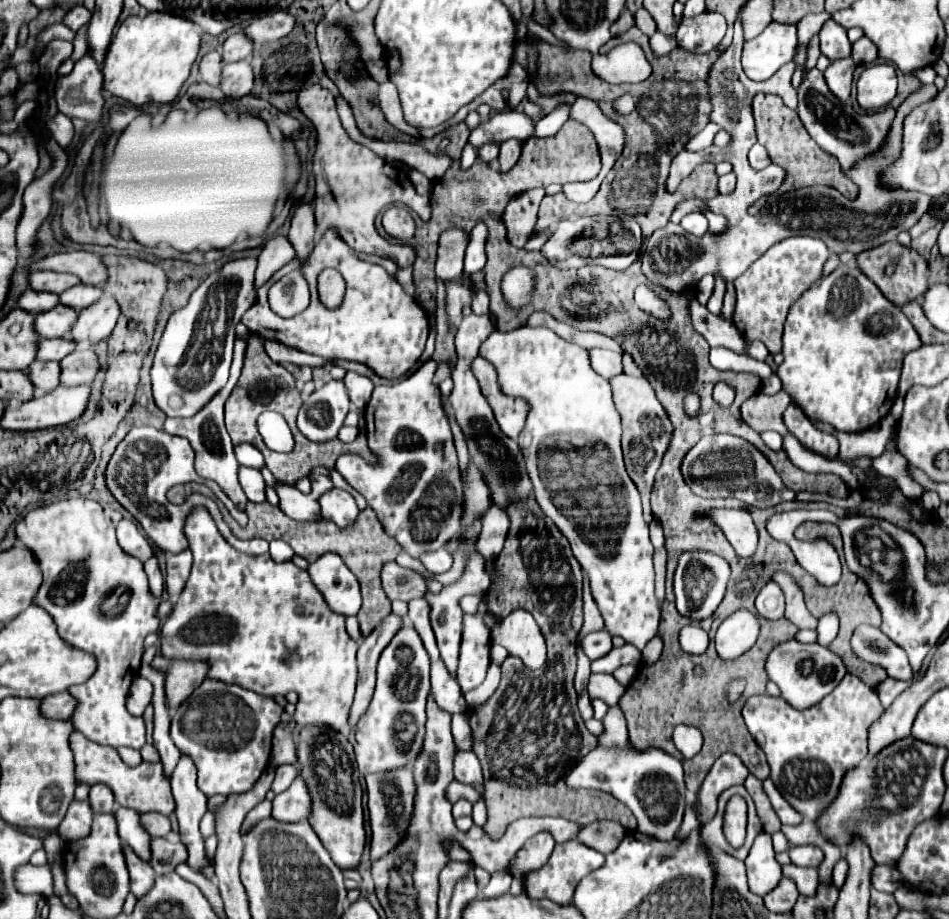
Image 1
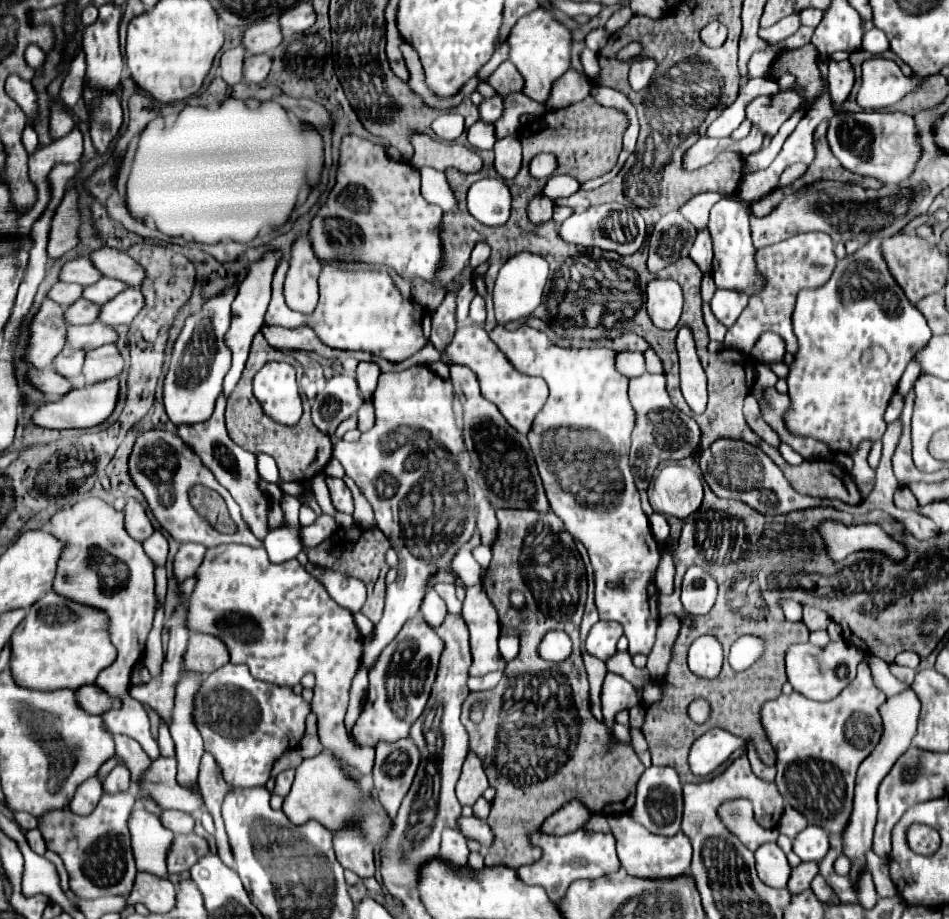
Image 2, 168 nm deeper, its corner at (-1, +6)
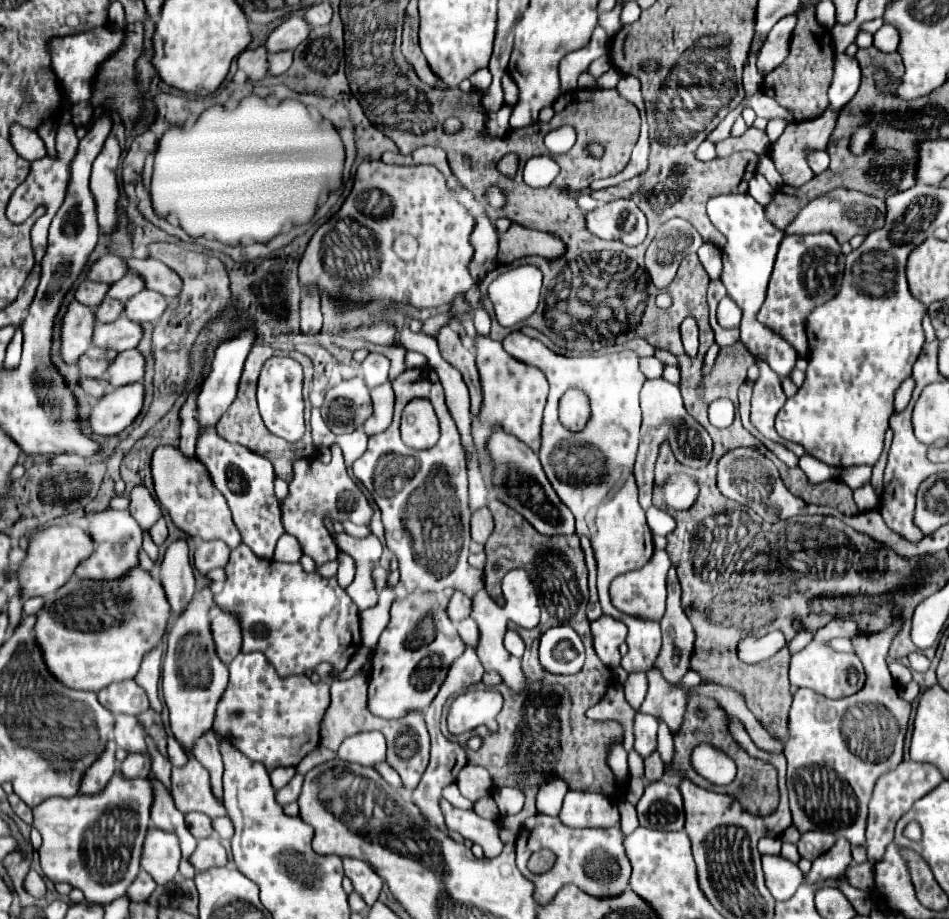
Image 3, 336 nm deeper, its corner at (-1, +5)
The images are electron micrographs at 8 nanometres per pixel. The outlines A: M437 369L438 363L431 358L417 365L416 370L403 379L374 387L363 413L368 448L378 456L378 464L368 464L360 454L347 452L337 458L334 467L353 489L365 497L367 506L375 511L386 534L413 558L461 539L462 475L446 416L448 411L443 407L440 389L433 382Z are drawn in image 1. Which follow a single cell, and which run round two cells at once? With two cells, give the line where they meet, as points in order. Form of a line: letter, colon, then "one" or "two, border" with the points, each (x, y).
A: one

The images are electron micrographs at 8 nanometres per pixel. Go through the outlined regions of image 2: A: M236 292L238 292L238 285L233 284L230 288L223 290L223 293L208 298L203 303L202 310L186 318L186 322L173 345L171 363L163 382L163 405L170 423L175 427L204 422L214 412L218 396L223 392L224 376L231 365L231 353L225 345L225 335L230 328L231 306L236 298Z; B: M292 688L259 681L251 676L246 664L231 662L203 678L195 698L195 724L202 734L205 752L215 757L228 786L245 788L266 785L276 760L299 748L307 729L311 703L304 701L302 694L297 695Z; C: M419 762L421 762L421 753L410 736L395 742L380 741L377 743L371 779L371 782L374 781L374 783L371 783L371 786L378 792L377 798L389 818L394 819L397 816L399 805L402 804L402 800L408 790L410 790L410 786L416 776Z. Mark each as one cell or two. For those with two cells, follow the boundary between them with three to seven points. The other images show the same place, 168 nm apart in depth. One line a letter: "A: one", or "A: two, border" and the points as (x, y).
A: one
B: one
C: one

